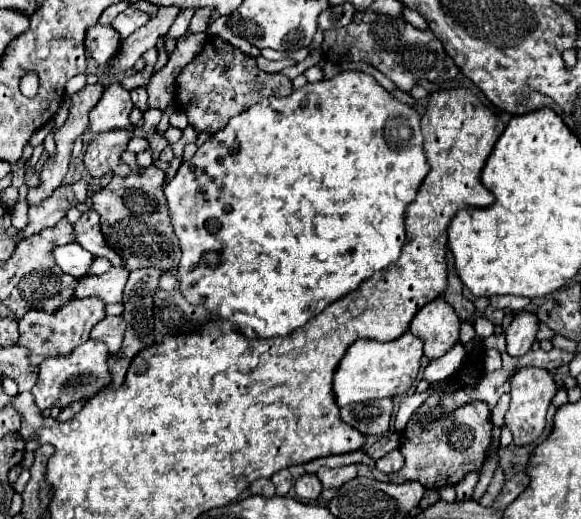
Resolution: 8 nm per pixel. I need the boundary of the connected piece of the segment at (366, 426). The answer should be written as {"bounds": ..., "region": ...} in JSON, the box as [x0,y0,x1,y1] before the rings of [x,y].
{"bounds":[340,397,394,435],"region":[[[384,397],[378,401],[364,401],[340,409],[342,419],[358,429],[362,435],[384,435],[390,431],[394,399]]]}

